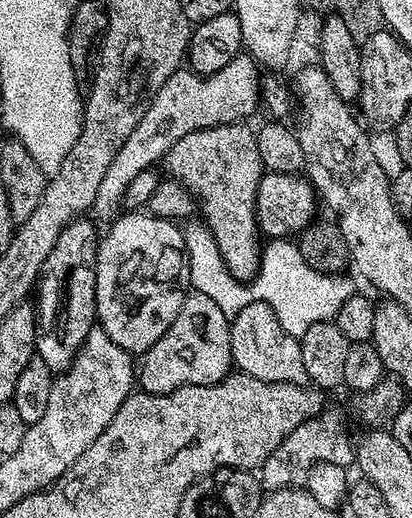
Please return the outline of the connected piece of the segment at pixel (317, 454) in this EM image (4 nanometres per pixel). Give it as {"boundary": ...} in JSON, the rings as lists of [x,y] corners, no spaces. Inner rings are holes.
{"boundary":[[[322,412],[297,426],[261,464],[260,485],[269,492],[281,488],[300,487],[307,481],[308,469],[316,462],[350,467],[355,460],[355,448],[352,441],[349,442],[342,426],[342,418],[333,412]]]}

